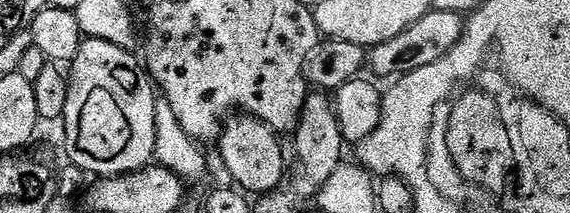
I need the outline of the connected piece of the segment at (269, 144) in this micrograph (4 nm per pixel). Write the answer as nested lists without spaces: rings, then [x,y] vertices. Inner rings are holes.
[[[234,114],[223,123],[222,134],[216,141],[216,151],[224,158],[228,174],[232,174],[235,185],[243,193],[265,194],[273,192],[284,179],[282,171],[286,160],[282,157],[282,148],[278,145],[279,137],[273,128],[255,119],[254,116]]]

